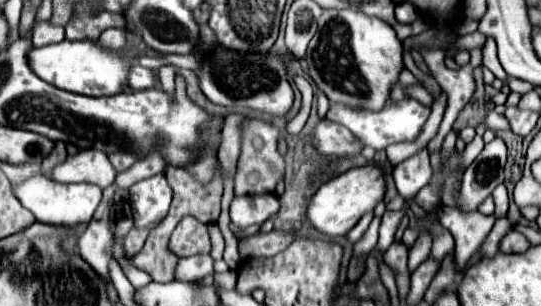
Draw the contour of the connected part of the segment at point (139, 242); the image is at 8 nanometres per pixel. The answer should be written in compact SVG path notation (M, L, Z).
M131 229L129 231L129 235L125 237L125 255L127 257L131 257L131 255L135 255L135 253L141 251L141 247L143 247L149 231L151 229Z

